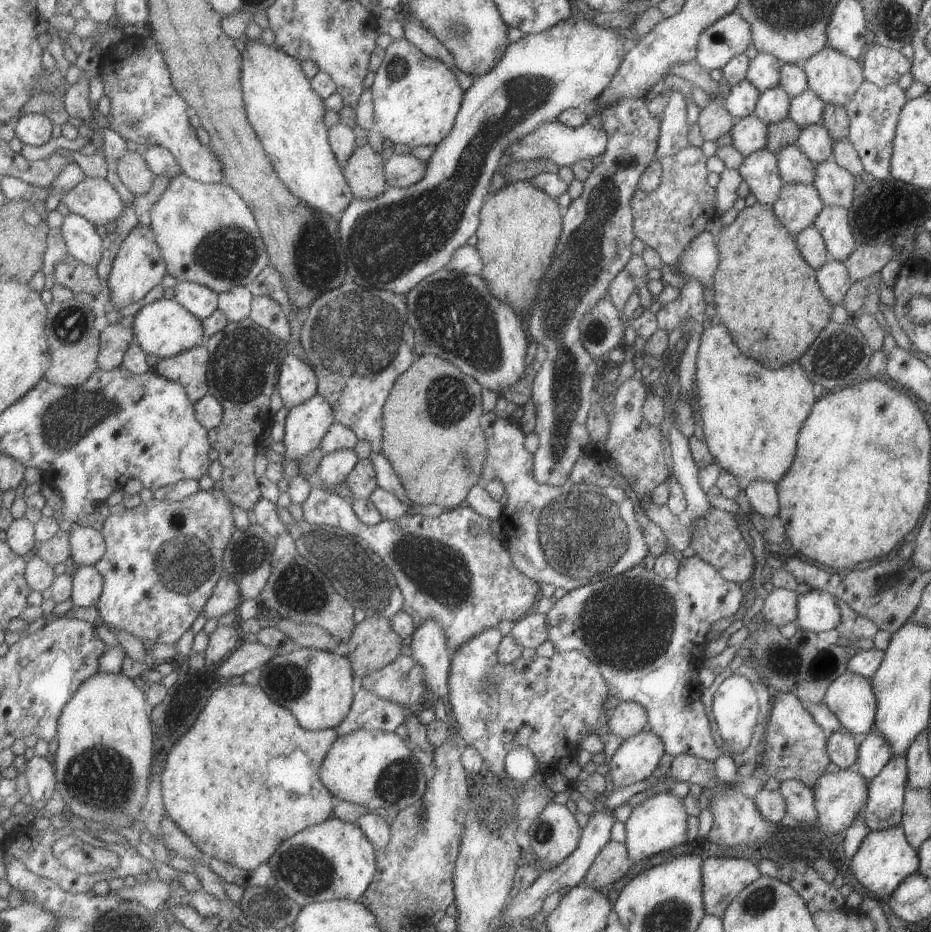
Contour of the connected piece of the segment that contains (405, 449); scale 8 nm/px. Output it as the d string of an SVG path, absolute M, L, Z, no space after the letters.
M424 353L397 379L384 406L382 453L393 463L412 504L437 504L444 510L452 509L465 504L471 487L482 484L480 476L486 458L486 440L479 426L484 413L480 394L479 381L475 377L435 354Z

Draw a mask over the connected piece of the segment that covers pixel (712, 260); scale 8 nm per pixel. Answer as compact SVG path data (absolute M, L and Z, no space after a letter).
M709 231L700 232L682 252L678 266L672 270L681 276L694 276L700 282L713 278L718 267L715 237Z

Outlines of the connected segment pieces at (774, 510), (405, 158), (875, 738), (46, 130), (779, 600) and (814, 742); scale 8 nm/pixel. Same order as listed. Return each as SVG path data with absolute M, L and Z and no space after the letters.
M751 481L743 485L751 510L763 518L770 519L778 514L776 485L767 481Z
M393 154L386 162L386 177L391 187L410 187L424 179L428 161L415 156Z
M871 729L858 744L858 757L854 769L869 782L891 758L892 750L887 740Z
M27 113L15 124L15 135L31 146L43 146L51 140L53 134L53 121L39 113Z
M769 589L762 601L764 621L779 628L797 618L796 594L785 589Z
M793 694L773 695L775 699L768 714L766 728L763 730L763 750L759 756L758 772L766 778L775 777L779 783L787 779L798 780L812 792L816 780L825 773L825 766L830 761L823 729Z

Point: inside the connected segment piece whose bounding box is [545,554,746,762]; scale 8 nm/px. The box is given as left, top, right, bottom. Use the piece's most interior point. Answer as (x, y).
(646, 634)

